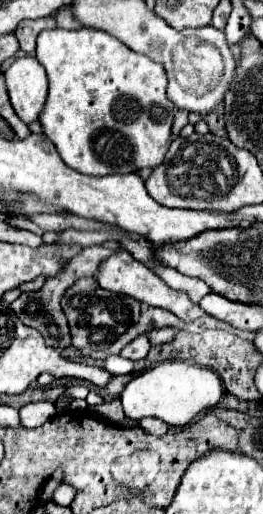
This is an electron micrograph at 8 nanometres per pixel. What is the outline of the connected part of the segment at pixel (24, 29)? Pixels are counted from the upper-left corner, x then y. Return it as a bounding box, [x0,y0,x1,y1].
[16,18,56,54]

